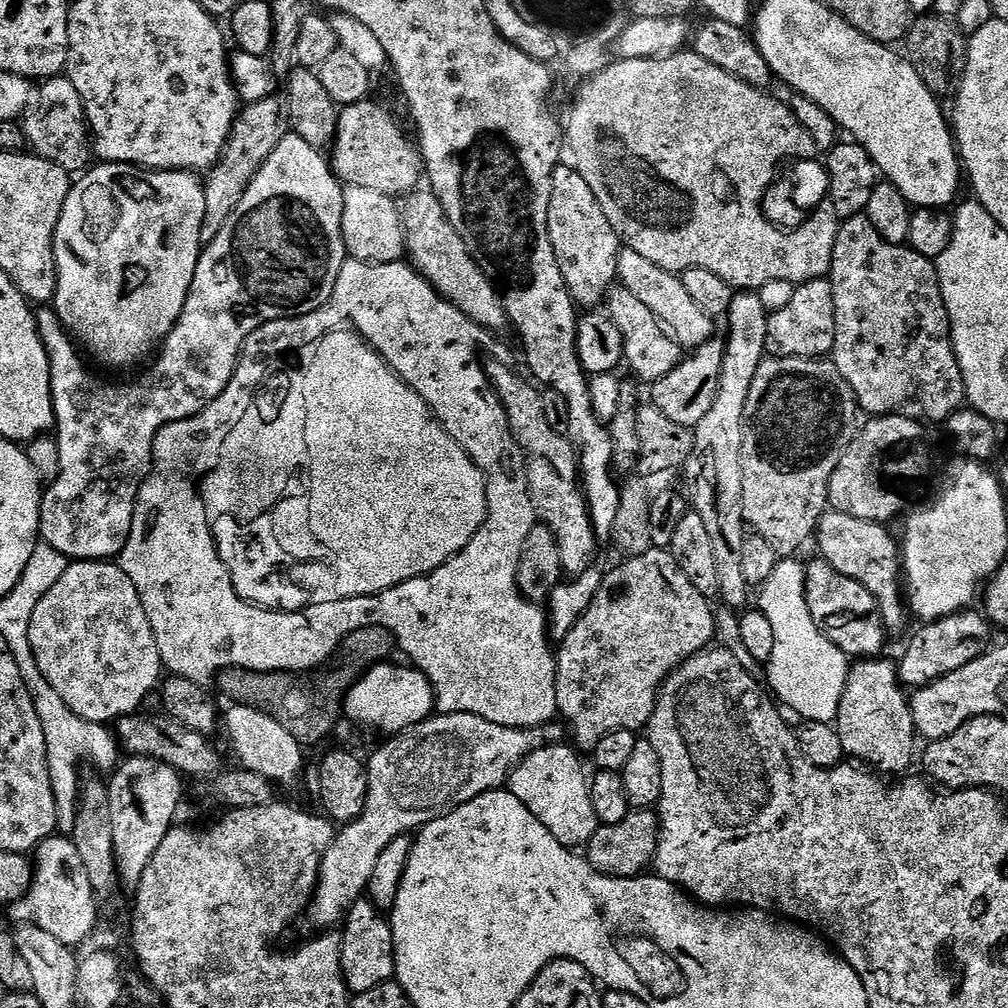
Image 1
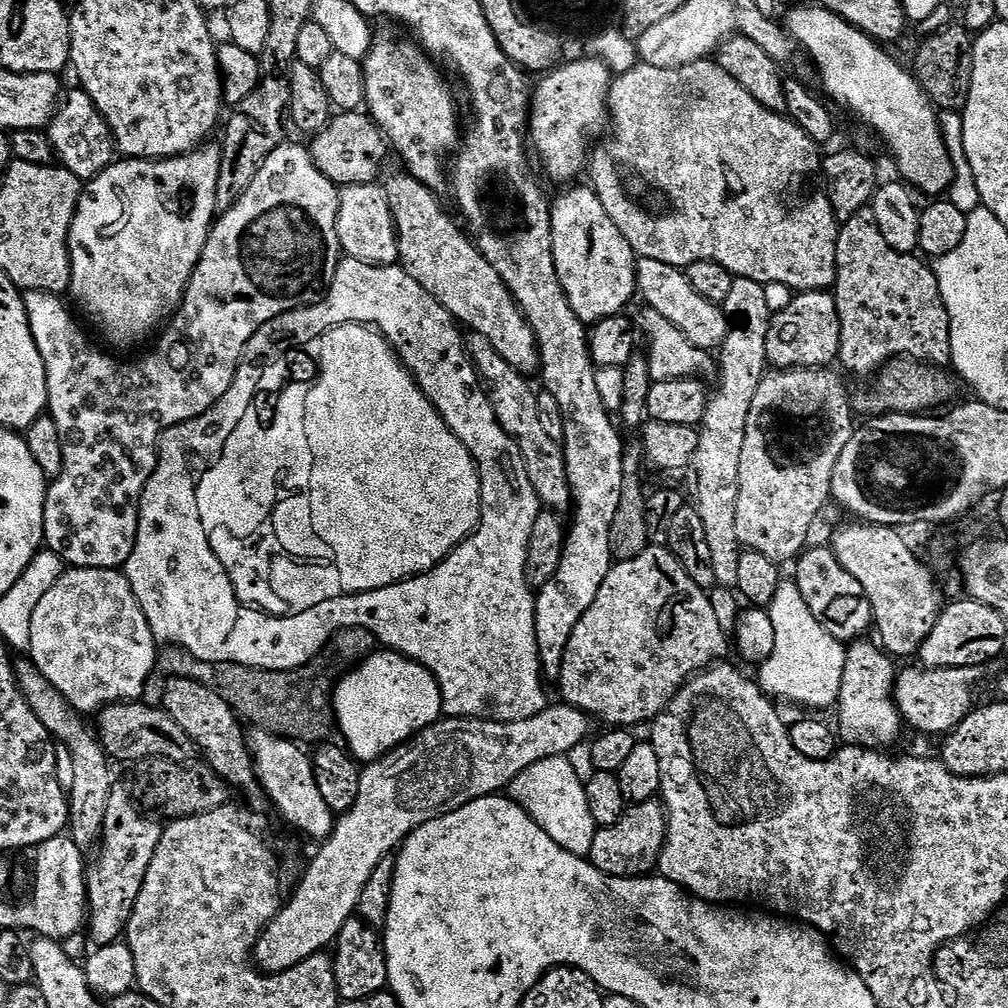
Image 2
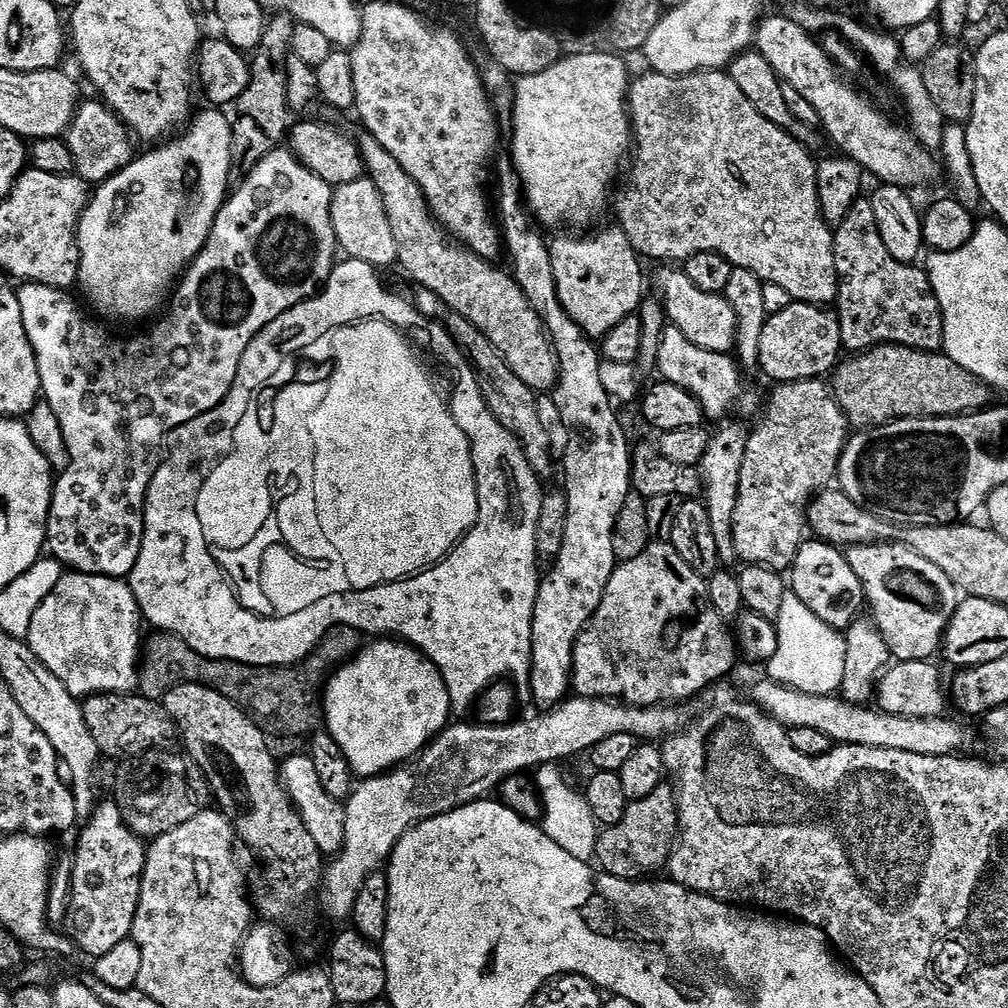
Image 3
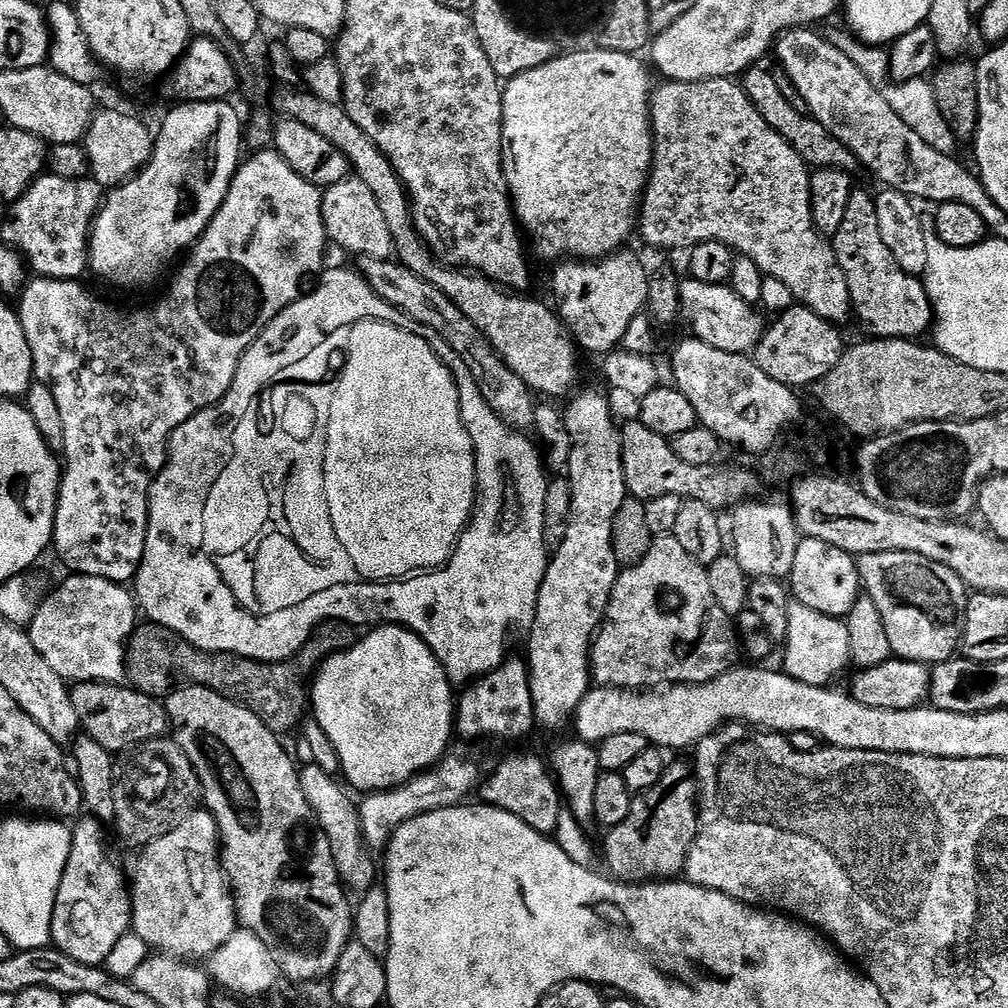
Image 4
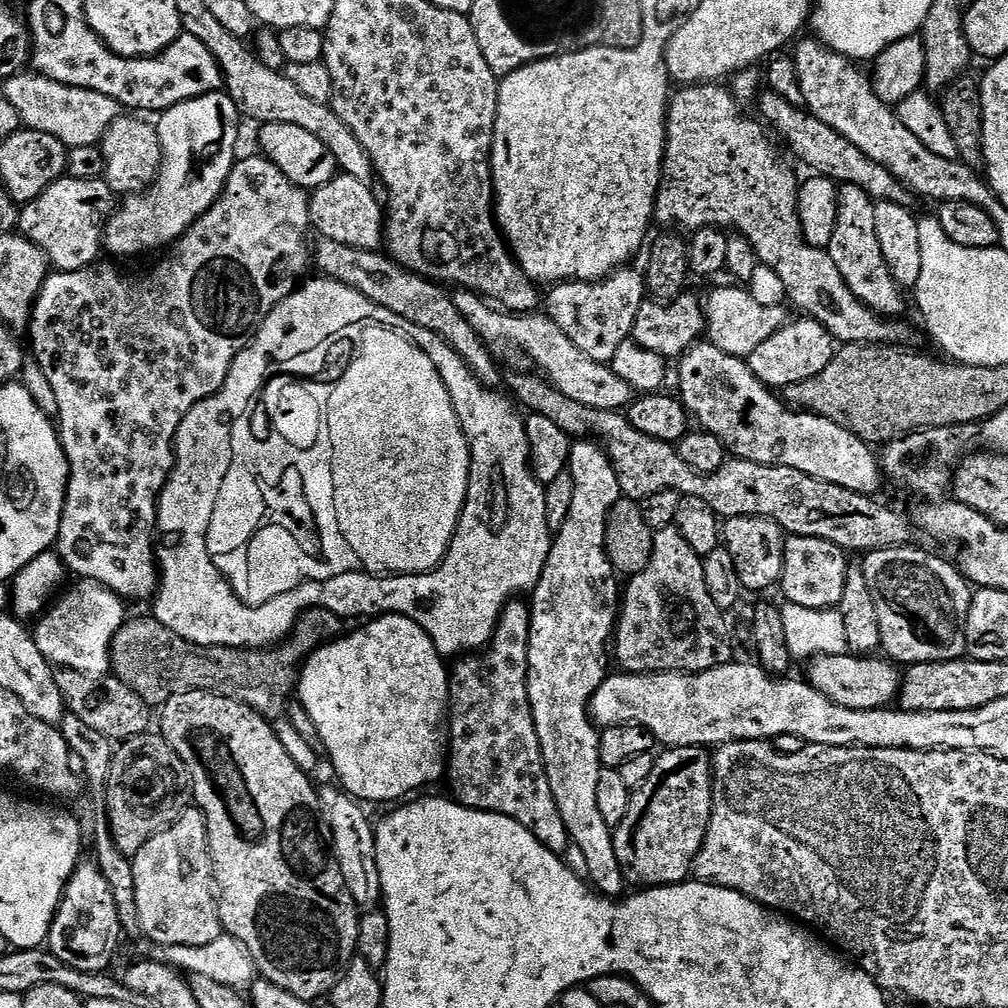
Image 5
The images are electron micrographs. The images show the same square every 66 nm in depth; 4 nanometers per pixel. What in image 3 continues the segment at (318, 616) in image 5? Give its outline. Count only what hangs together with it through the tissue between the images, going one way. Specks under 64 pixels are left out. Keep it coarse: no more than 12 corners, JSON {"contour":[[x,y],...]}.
{"contour":[[331,628],[299,664],[206,658],[156,630],[142,644],[139,695],[176,684],[230,698],[259,728],[308,738],[321,689],[362,647]]}

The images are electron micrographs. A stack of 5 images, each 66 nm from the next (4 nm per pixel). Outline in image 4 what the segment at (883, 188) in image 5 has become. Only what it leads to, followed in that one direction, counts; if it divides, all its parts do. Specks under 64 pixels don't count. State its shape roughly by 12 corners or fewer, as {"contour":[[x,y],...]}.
{"contour":[[764,66],[743,73],[758,114],[813,169],[857,171],[854,153],[800,113]]}

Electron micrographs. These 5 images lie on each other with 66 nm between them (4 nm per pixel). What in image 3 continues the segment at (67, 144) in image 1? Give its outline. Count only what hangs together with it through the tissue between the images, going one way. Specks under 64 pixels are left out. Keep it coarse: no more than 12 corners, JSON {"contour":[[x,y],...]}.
{"contour":[[96,98],[66,139],[75,175],[99,186],[137,155],[127,126]]}

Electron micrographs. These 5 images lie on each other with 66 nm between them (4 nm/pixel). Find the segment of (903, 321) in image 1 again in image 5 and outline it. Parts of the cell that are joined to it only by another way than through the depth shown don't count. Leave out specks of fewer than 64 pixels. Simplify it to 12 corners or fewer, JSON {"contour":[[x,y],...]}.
{"contour":[[843,185],[826,251],[871,312],[900,318],[904,296],[890,274],[877,201]]}

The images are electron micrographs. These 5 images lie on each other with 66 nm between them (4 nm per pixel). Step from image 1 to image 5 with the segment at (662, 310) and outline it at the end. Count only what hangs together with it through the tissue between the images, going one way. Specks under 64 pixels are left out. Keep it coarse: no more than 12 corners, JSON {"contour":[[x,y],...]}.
{"contour":[[747,287],[706,296],[706,340],[746,358],[790,319]]}

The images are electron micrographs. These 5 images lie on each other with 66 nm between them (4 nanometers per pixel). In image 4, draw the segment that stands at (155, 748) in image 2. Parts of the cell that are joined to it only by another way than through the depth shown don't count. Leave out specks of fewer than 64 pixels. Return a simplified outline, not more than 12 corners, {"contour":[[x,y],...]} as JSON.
{"contour":[[73,683],[83,735],[107,752],[169,735],[157,697]]}

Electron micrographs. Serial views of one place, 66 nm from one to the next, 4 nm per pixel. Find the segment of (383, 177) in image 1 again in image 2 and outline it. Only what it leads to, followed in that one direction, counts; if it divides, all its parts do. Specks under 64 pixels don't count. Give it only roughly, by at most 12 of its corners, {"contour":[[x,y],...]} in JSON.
{"contour":[[384,32],[366,111],[311,137],[333,184],[374,184],[388,144],[433,192],[462,120],[437,61]]}

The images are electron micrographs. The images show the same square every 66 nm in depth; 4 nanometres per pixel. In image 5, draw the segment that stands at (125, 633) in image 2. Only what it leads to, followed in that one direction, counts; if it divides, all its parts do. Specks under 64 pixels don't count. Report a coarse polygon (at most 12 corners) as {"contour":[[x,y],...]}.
{"contour":[[81,579],[35,621],[56,668],[107,676],[125,601]]}

